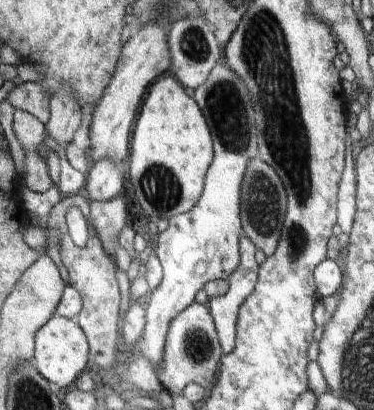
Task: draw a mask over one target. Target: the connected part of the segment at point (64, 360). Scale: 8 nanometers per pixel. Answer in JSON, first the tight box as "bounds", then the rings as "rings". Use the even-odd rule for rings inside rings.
{"bounds":[33,315,90,389],"rings":[[[55,315],[37,331],[34,342],[33,365],[38,373],[59,388],[68,389],[89,364],[90,348],[83,331],[75,321]]]}

